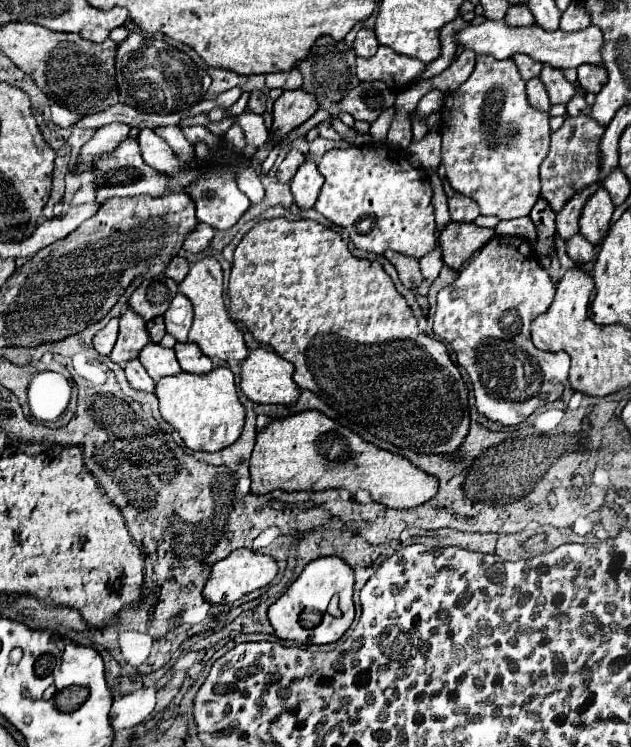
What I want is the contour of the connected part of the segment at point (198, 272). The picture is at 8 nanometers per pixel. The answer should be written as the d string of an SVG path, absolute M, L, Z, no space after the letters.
M203 258L199 262L195 262L187 274L187 278L179 284L179 292L185 294L193 308L195 308L195 320L193 326L189 330L189 342L195 342L201 352L209 358L217 358L217 360L239 360L243 362L249 354L245 340L243 340L243 332L231 322L225 302L223 302L223 268L215 258Z

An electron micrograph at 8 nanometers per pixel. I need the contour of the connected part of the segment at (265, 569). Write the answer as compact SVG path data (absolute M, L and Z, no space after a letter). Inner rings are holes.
M239 548L239 550L233 550L227 558L213 564L211 576L203 588L203 596L211 604L231 604L241 596L267 586L275 578L275 574L277 574L277 562L271 556L257 554L249 548Z

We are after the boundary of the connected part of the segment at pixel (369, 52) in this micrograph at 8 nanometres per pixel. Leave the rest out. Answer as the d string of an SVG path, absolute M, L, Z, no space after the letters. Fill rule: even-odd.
M359 30L357 38L355 38L355 54L359 58L371 58L377 52L377 38L373 30Z

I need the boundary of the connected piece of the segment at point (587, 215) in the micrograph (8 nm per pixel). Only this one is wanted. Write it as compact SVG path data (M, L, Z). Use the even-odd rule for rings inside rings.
M599 188L589 200L587 206L583 208L579 226L581 226L581 234L593 244L599 246L603 242L603 238L609 232L609 224L611 224L611 216L613 216L615 204L611 202L609 194L605 188Z

